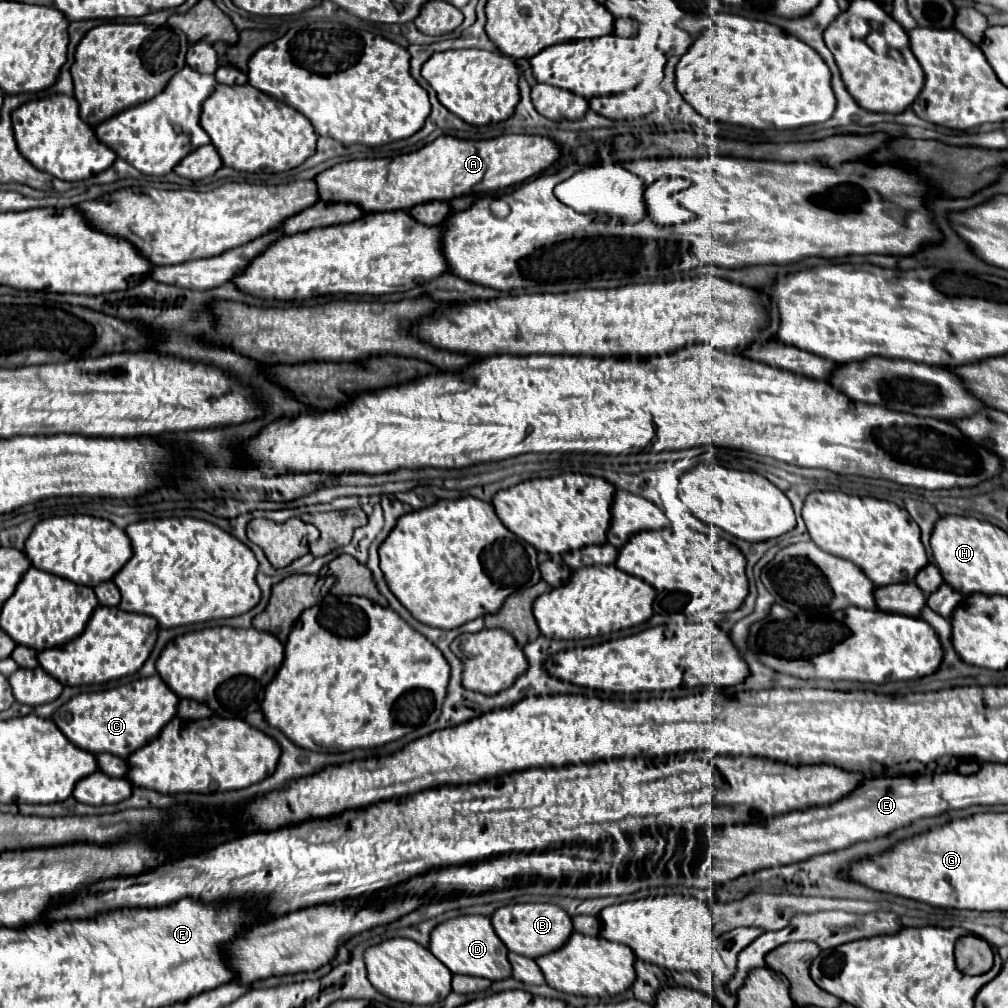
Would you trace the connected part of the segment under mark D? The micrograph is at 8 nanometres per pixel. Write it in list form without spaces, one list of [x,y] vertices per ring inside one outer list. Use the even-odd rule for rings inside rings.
[[[458,916],[454,920],[438,924],[430,934],[428,950],[452,972],[478,976],[488,980],[504,980],[510,976],[512,968],[508,962],[508,950],[494,934],[490,920],[486,916]]]

